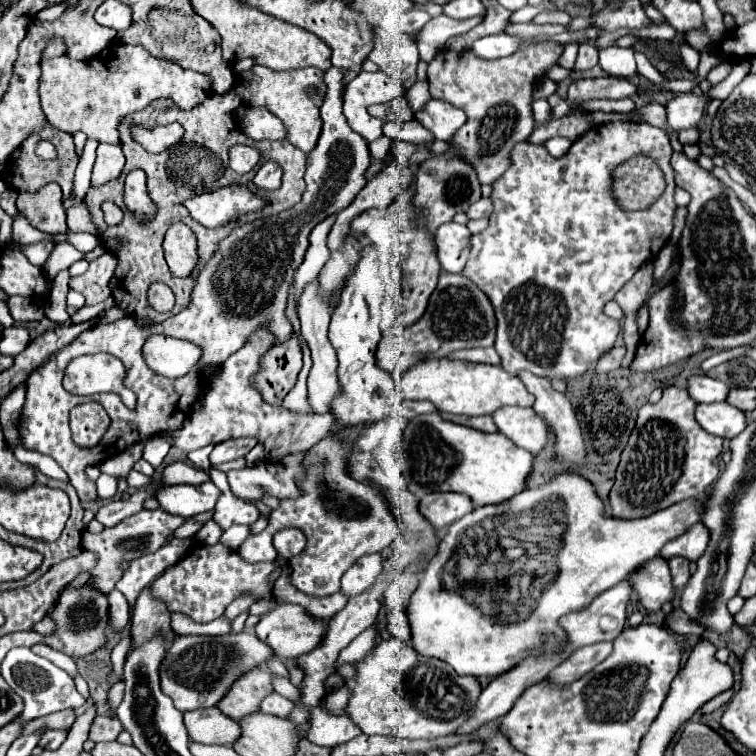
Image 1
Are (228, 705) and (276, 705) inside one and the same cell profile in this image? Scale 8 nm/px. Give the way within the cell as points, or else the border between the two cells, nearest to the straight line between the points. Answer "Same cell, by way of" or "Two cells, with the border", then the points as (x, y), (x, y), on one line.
Two cells, with the border (260, 711), (262, 700), (264, 698), (269, 697), (269, 695), (273, 694), (275, 691)

